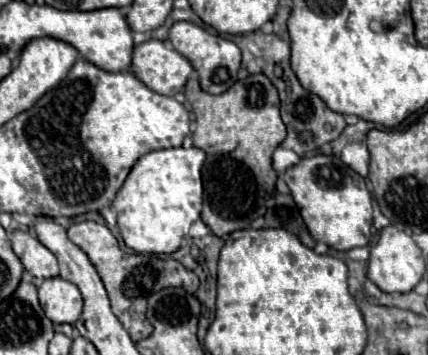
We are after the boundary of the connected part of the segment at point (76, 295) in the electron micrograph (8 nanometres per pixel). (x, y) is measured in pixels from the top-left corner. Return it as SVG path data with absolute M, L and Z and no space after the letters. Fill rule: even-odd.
M62 277L44 279L38 287L40 305L52 323L74 325L82 313L82 295L78 287Z

